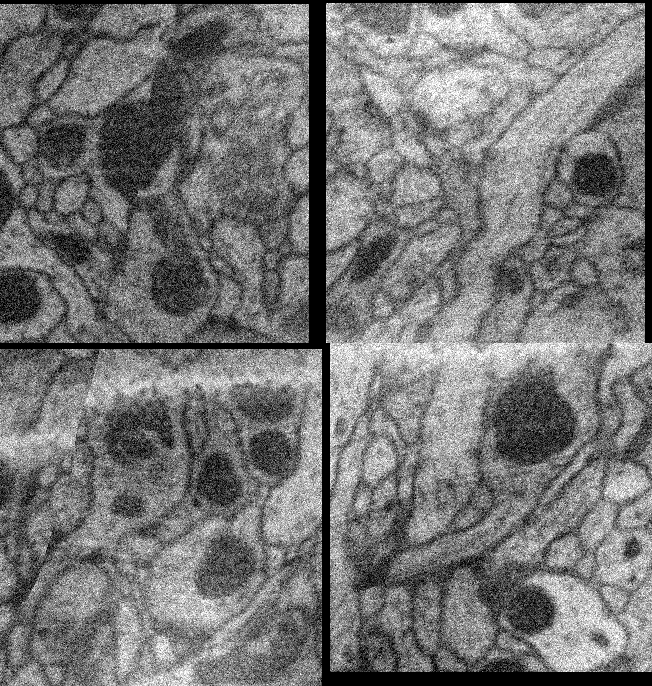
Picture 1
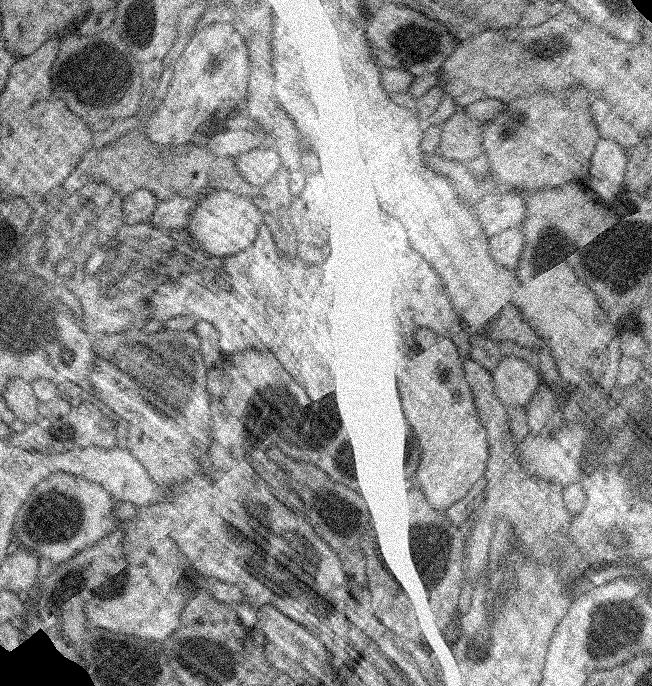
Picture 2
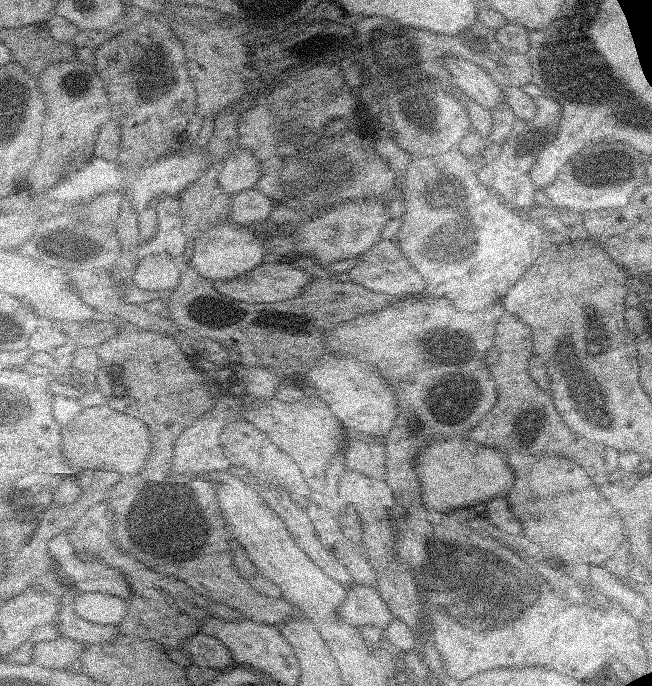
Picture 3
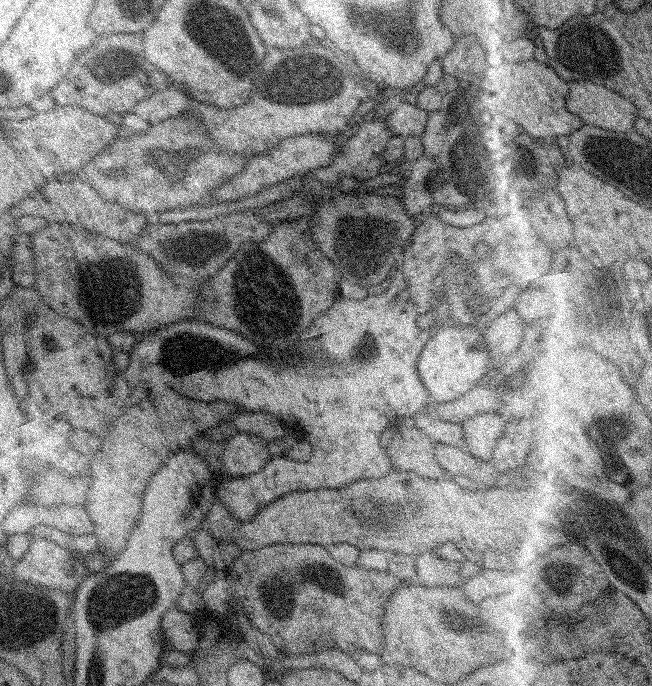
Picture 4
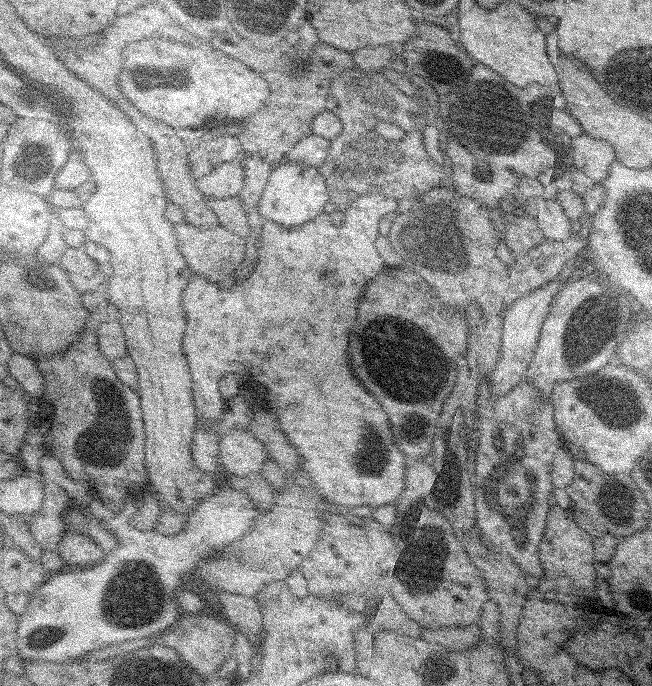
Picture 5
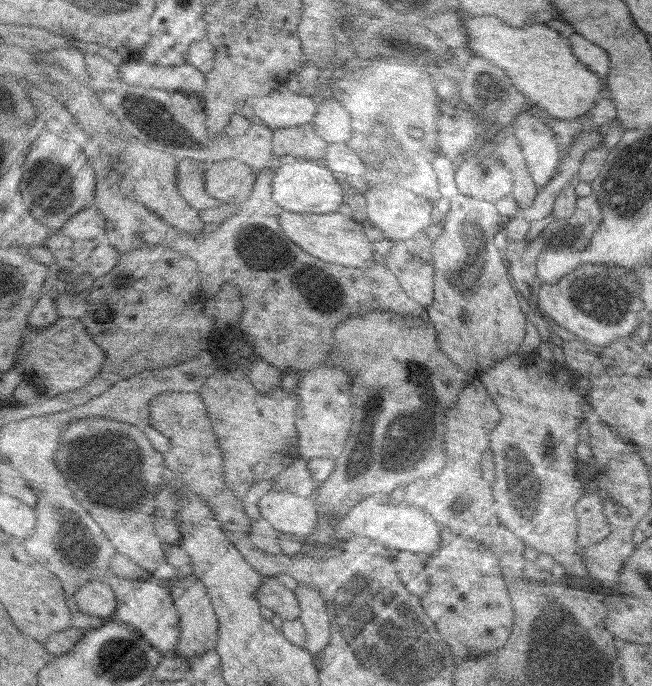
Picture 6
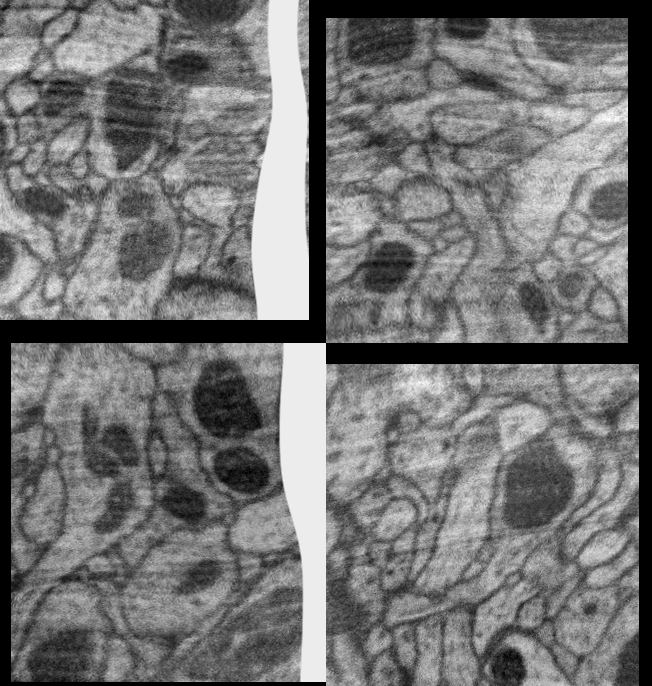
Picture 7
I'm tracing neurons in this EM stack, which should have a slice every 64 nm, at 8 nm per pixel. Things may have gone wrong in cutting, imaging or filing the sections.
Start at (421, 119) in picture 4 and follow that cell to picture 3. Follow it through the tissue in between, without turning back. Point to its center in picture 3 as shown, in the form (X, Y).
(475, 82)

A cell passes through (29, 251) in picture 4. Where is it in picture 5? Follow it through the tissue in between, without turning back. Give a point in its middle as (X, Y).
(461, 638)

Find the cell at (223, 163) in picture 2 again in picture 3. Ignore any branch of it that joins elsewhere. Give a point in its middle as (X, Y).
(168, 236)

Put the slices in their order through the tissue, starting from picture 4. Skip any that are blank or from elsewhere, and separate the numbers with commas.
4, 5, 2, 1, 7, 3, 6

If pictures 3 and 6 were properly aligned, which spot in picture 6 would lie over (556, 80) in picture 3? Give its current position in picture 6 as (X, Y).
(611, 188)

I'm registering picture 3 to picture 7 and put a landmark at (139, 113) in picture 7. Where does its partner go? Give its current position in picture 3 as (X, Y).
(401, 76)

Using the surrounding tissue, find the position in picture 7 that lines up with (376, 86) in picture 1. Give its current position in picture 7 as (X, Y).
(379, 117)

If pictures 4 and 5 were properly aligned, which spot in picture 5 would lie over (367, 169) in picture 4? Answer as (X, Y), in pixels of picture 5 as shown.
(517, 236)

